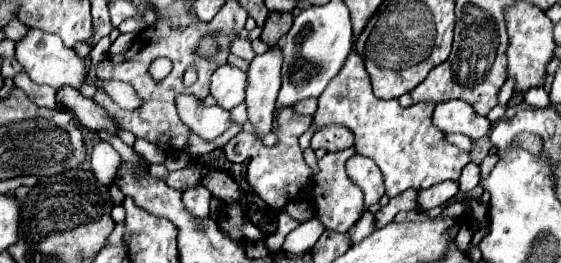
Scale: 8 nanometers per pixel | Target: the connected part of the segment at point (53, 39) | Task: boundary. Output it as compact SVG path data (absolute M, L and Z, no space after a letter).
M30 30L28 36L16 44L16 60L24 66L32 82L52 86L54 90L60 90L64 86L80 90L88 82L88 68L86 68L84 58L80 58L74 48L66 48L60 36L56 34L48 34L42 30Z

